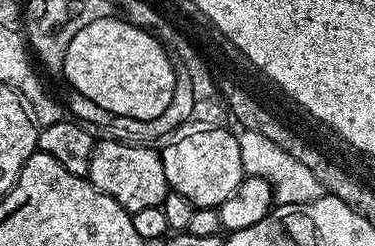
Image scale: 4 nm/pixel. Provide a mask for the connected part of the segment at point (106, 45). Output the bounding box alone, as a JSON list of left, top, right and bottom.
[63,16,177,124]

